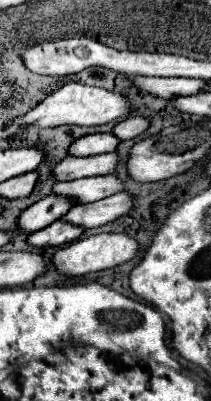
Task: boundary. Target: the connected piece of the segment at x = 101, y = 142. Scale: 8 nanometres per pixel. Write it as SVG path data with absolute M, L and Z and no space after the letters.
M88 134L78 138L70 146L70 156L96 156L114 152L118 148L120 140L114 134Z

